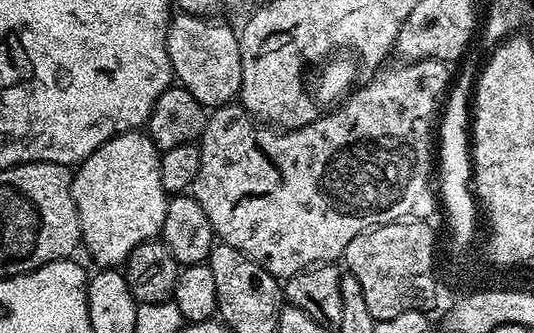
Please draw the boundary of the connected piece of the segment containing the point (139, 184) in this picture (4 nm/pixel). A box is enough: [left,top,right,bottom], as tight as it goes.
[73,130,169,269]

